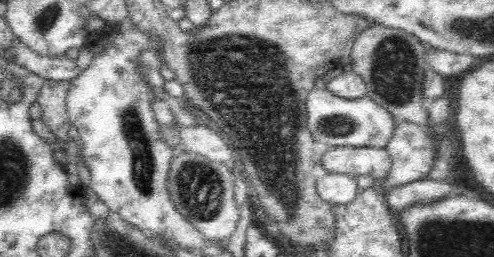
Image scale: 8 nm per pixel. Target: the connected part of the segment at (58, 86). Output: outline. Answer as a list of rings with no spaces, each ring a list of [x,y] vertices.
[[[45,79],[36,103],[40,107],[42,123],[52,131],[59,143],[69,141],[68,131],[71,128],[67,114],[66,96],[70,80]]]

